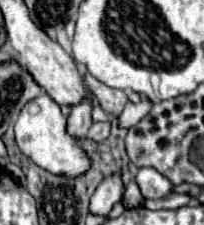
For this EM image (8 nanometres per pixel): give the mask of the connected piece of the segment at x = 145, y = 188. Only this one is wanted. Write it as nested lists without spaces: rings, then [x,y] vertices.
[[[151,167],[139,169],[135,181],[145,199],[161,199],[173,193],[173,183],[169,183],[169,179],[165,179],[161,173],[157,173]]]

